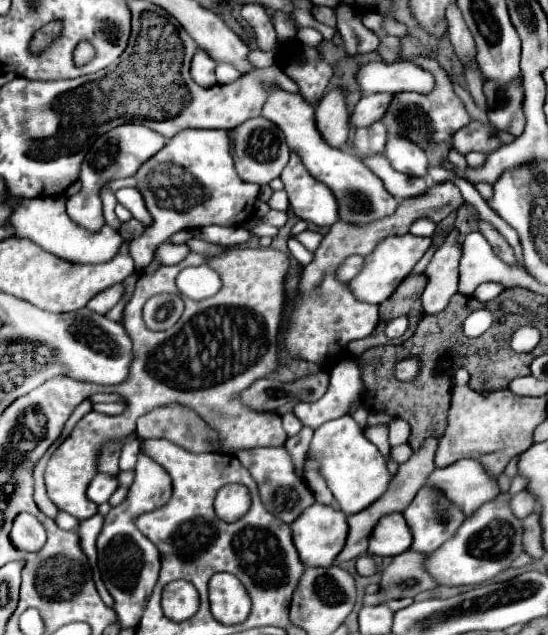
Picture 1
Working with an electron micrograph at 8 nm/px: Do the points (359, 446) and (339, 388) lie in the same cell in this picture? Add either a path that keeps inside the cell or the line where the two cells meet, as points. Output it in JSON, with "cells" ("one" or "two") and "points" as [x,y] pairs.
{"cells":"two","points":[[314,431],[317,428],[319,428],[321,424],[334,420],[335,418],[340,418],[341,416],[344,416],[346,413],[348,413]]}

